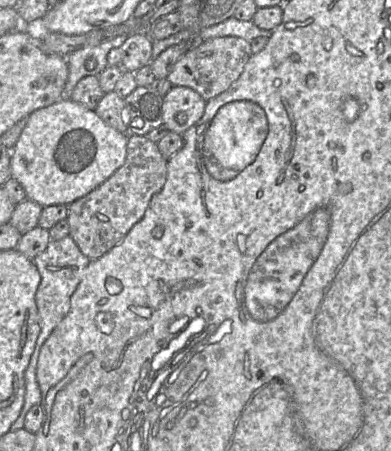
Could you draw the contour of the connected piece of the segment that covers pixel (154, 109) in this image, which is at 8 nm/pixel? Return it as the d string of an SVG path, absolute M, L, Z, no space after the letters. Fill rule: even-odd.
M155 85L137 87L130 95L124 98L124 123L127 126L127 135L146 136L152 129L163 124L163 101ZM136 117L142 118L144 126L137 128L132 125Z

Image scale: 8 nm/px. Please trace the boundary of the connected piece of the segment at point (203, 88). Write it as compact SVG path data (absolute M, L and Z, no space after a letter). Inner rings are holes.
M225 36L198 42L190 48L174 65L166 77L173 86L189 87L199 93L206 101L226 91L242 74L252 55L250 42Z

